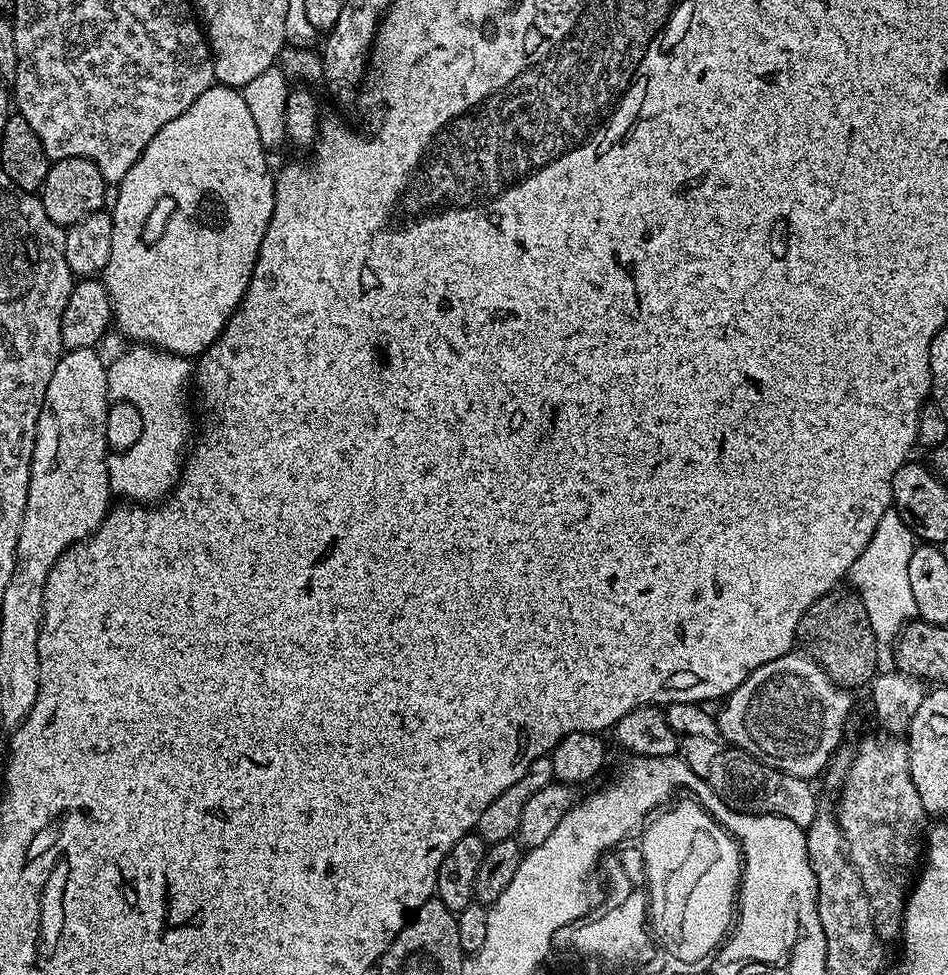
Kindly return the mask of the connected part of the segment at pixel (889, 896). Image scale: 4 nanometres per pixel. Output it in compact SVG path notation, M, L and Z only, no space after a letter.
M888 738L892 740L864 740L860 744L860 749L856 752L856 757L852 760L848 772L843 777L842 783L839 785L840 801L834 807L834 815L840 824L840 829L844 835L844 847L848 849L848 856L852 860L852 865L858 870L858 878L862 878L862 890L866 890L866 898L870 902L870 910L872 911L872 921L876 927L877 934L880 935L881 941L889 942L901 935L902 925L904 922L904 906L908 899L910 885L914 880L914 873L917 871L918 865L922 860L922 837L926 832L926 813L922 806L922 798L918 798L918 786L914 786L914 778L910 778L910 758L908 757L908 746L903 739Z

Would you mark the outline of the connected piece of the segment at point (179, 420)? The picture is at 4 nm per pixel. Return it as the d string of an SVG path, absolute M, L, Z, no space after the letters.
M136 342L131 347L108 364L108 394L113 401L136 407L140 415L140 437L134 446L109 455L108 481L113 497L121 496L124 499L121 501L136 506L152 506L163 501L180 479L182 453L190 444L188 384L190 388L194 364L189 357L163 352L151 344Z

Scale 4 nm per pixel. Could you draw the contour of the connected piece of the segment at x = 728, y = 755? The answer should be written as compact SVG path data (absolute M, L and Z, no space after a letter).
M724 746L712 756L708 764L706 779L724 807L732 812L745 812L755 816L781 816L790 818L801 830L808 829L814 822L822 804L816 801L816 792L809 781L794 774L786 774L774 766L762 763L758 758L746 754L741 748Z

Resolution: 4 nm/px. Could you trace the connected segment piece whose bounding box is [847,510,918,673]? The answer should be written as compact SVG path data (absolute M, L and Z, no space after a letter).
M889 510L878 518L878 526L874 526L874 534L870 542L866 542L866 550L858 554L854 566L848 571L847 579L852 580L851 587L862 598L866 608L866 618L870 618L870 626L876 635L880 648L879 671L893 671L894 652L891 645L900 634L905 624L917 619L914 606L914 594L910 591L910 554L914 554L917 538L902 522L902 518L894 510Z

